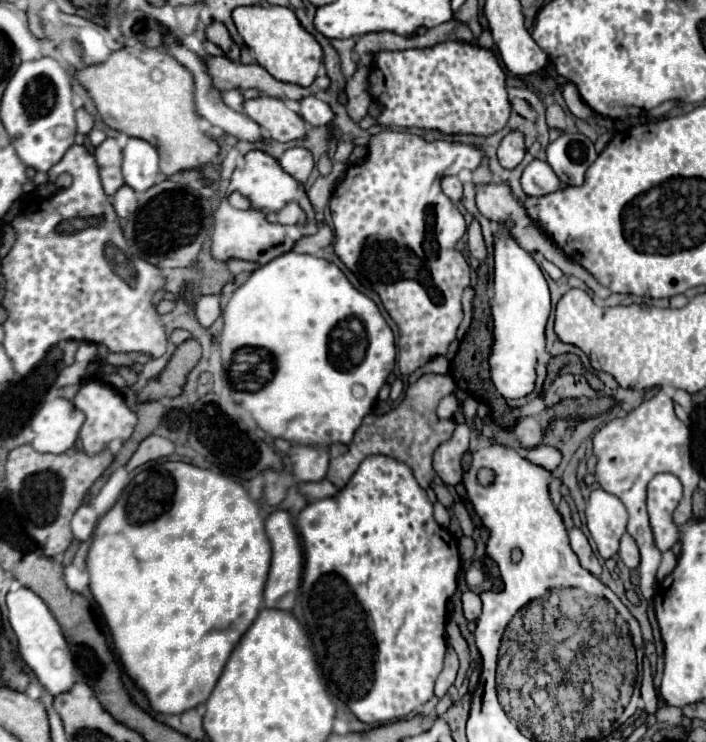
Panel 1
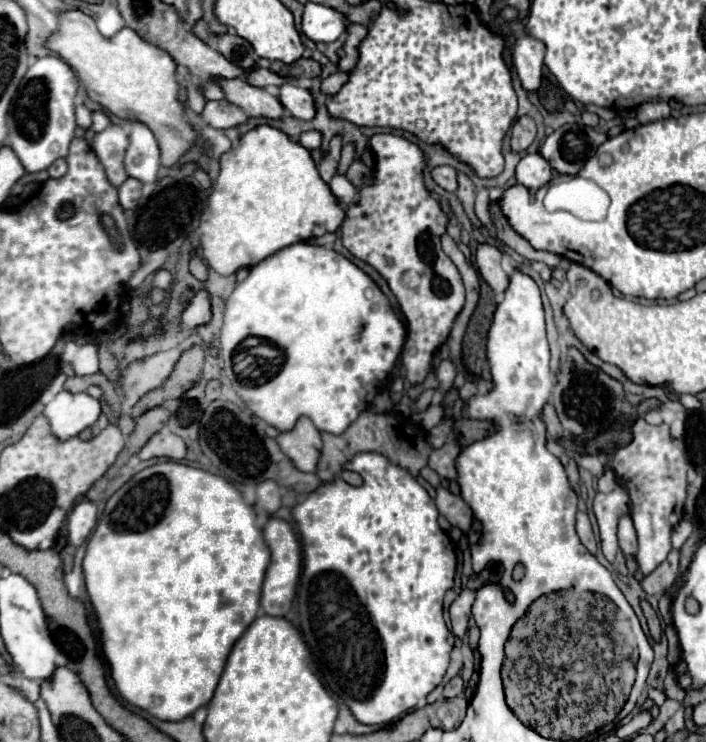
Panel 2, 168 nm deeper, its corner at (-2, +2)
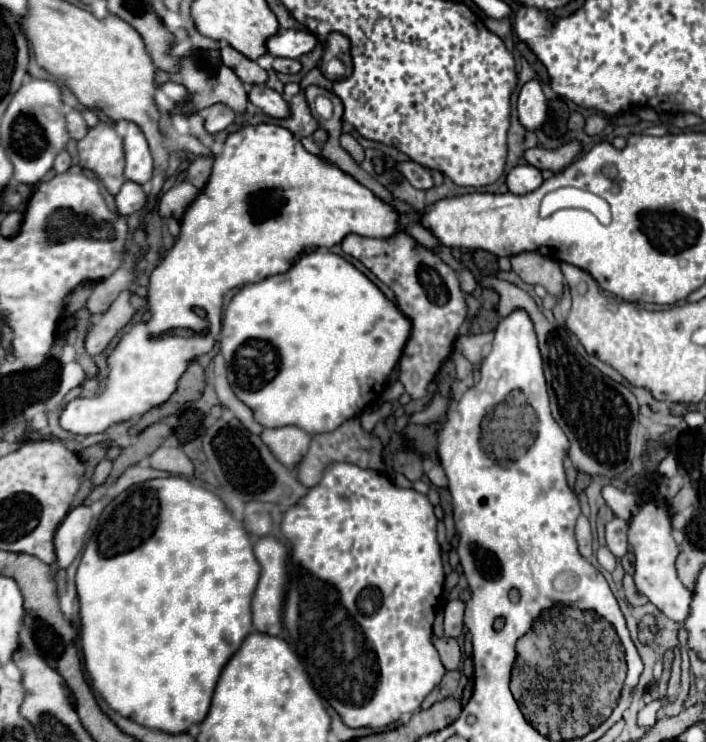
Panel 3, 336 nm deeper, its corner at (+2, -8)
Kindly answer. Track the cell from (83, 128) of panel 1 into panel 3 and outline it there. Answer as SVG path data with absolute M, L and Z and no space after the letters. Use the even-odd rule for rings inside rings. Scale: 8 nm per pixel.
M72 110L68 116L66 116L66 124L68 124L68 134L74 142L78 142L80 138L84 138L84 134L88 132L88 126L82 118L82 114L78 110Z

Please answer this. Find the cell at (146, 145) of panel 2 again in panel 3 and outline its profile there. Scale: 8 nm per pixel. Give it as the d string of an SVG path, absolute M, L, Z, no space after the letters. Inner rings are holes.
M134 122L128 124L124 136L124 152L126 152L124 176L132 182L146 184L152 178L152 156L142 130Z

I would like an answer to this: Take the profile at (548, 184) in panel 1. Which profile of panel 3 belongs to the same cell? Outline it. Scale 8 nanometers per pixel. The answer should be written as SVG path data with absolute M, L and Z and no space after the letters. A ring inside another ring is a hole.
M518 164L508 172L506 184L512 194L528 194L542 184L542 174L534 166Z

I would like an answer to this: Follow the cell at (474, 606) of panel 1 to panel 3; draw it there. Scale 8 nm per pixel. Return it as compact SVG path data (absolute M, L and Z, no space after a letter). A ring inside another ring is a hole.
M448 600L444 608L444 634L450 638L458 638L464 630L464 604L460 600Z

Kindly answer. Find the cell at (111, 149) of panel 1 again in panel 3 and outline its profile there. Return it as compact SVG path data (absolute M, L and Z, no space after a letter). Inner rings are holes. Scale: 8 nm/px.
M98 122L88 134L76 144L78 162L86 170L92 170L108 188L116 194L126 182L124 178L124 150L122 138L116 134L112 122Z

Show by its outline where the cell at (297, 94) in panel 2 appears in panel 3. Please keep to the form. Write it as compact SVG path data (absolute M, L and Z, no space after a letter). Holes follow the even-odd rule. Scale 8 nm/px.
M254 84L252 90L248 92L248 100L250 100L250 104L264 110L272 118L286 118L288 116L288 104L284 102L282 94L278 94L272 88Z

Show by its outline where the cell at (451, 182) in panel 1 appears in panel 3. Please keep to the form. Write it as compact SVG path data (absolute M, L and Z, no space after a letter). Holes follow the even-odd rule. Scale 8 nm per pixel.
M406 160L406 162L398 162L396 164L396 170L400 176L404 176L414 188L420 188L420 190L428 190L434 186L432 182L432 176L430 176L430 170L420 166L418 162L412 162L412 160Z

